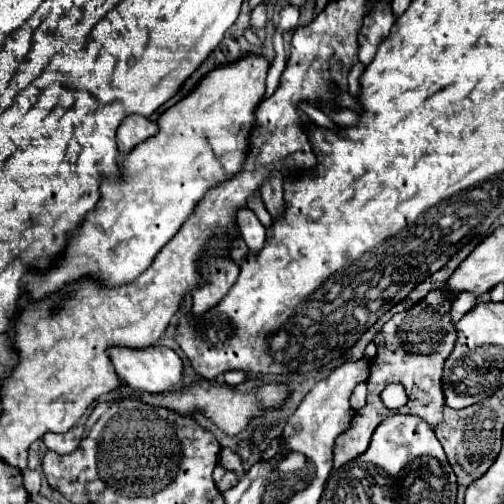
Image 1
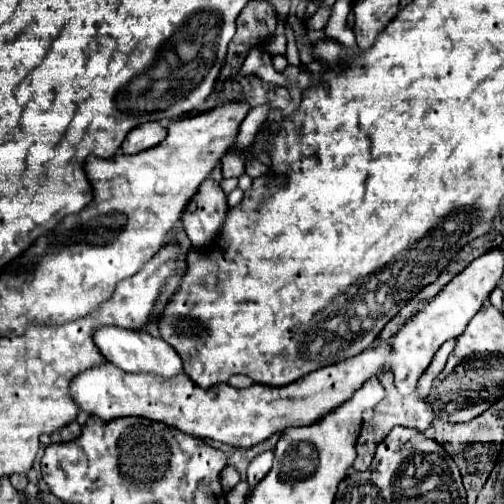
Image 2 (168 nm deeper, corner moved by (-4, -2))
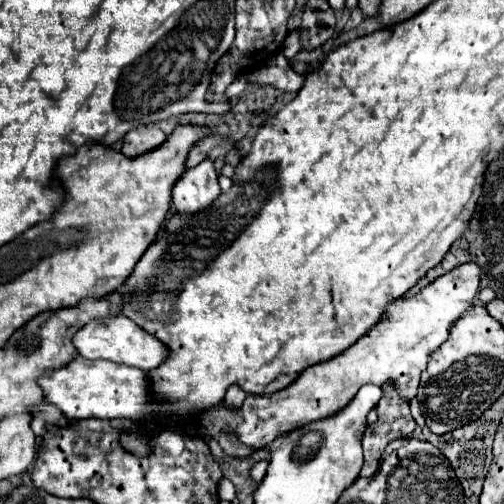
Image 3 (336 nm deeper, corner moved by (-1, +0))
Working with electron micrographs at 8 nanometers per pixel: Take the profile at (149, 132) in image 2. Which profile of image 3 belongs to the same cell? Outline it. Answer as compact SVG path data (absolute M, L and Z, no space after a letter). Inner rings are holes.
M156 125L138 127L138 129L132 129L132 131L124 137L122 153L124 153L126 157L138 157L138 155L144 155L144 153L160 147L164 141L166 141L166 135L164 135L162 129L158 129Z

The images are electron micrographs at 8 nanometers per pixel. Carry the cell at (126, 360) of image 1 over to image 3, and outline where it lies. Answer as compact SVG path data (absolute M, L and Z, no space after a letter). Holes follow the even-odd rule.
M124 315L92 319L82 329L78 329L78 333L72 337L72 343L76 351L86 359L106 359L106 361L122 363L142 371L150 371L158 367L168 357L168 349L156 337L142 331L134 321L130 321Z

